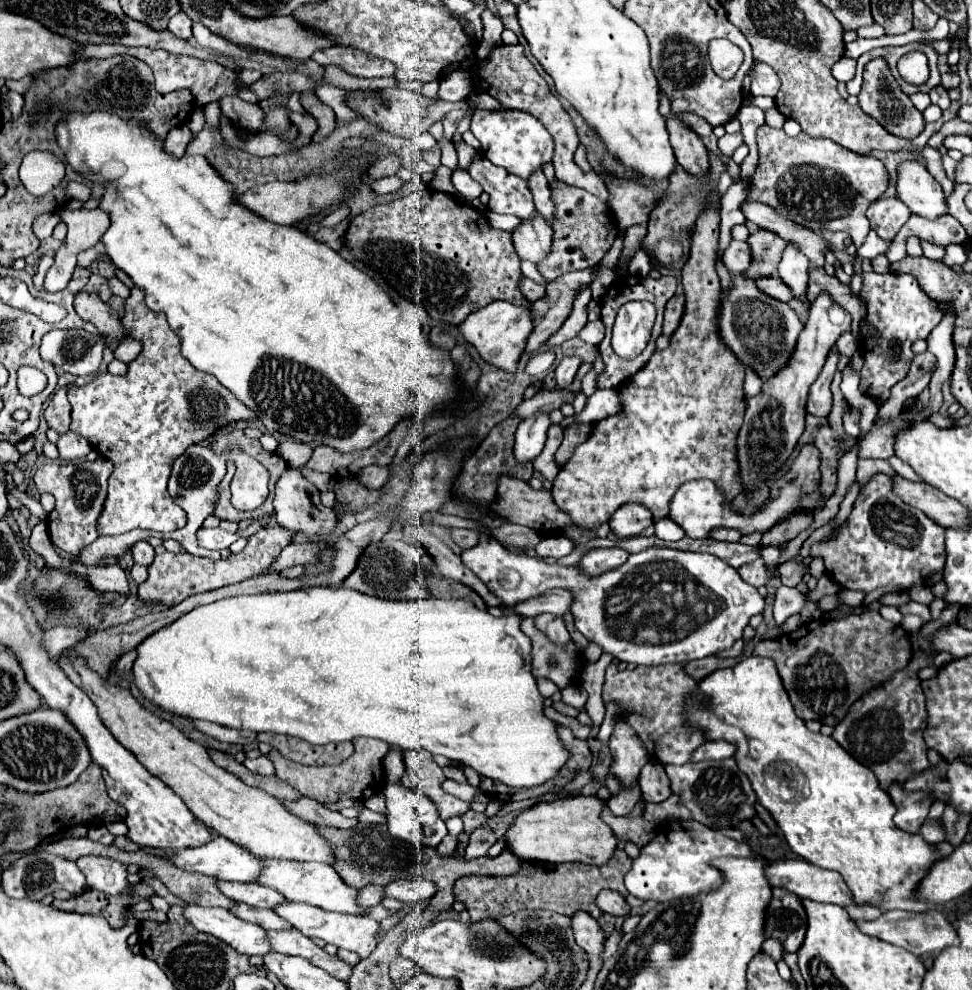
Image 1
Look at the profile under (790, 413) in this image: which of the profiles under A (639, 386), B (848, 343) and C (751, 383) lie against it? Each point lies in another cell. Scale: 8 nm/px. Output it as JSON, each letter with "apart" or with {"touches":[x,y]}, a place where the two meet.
{"A":{"touches":[736,445]},"B":{"touches":[839,336]},"C":{"touches":[756,394]}}

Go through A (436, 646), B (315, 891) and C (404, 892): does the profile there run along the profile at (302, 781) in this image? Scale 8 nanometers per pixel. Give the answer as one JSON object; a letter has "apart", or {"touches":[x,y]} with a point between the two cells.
{"A":{"touches":[372,738]},"B":"apart","C":"apart"}

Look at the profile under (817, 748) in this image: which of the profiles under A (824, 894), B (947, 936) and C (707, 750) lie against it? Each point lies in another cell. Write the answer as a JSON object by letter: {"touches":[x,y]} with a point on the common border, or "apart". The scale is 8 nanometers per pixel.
{"A":{"touches":[836,872]},"B":{"touches":[907,910]},"C":{"touches":[726,740]}}

